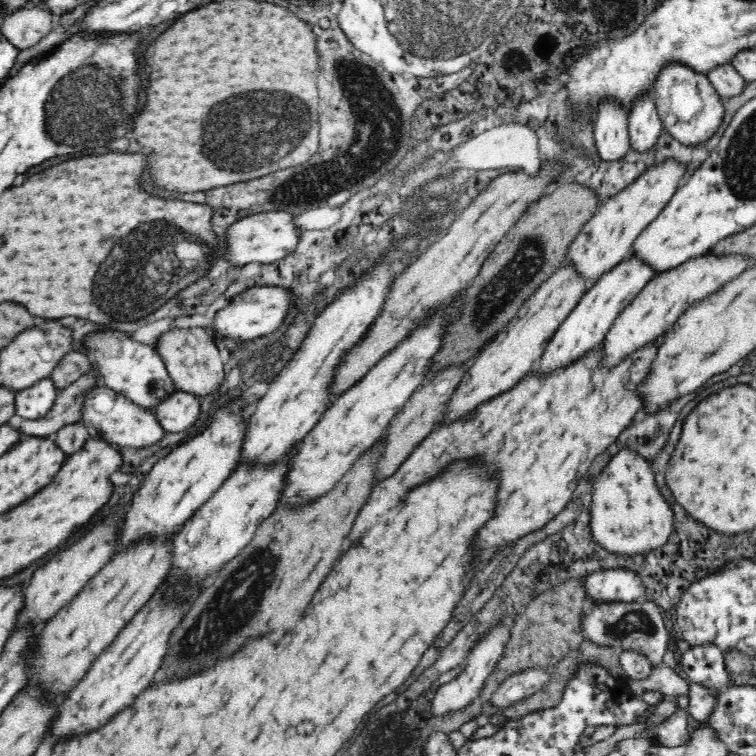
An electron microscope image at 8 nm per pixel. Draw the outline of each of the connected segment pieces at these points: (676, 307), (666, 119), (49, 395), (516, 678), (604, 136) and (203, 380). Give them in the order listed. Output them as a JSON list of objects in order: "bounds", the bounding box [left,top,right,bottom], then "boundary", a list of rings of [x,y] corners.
[{"bounds":[602,254,748,368],"boundary":[[[704,254],[657,274],[614,320],[602,344],[606,354],[604,366],[606,368],[616,366],[640,348],[659,342],[674,326],[677,318],[680,318],[690,306],[706,298],[708,294],[720,290],[720,286],[736,278],[746,266],[748,266],[748,260],[740,256],[706,256]]]},{"bounds":[650,63,725,146],"boundary":[[[680,63],[665,64],[654,81],[650,95],[663,128],[683,146],[700,146],[708,137],[720,131],[725,116],[723,98],[706,75],[700,75]]]},{"bounds":[15,378,58,420],"boundary":[[[50,378],[18,391],[15,395],[16,414],[28,420],[42,418],[53,407],[58,391]]]},{"bounds":[491,667,551,708],"boundary":[[[532,667],[509,676],[498,685],[491,696],[491,703],[496,708],[508,708],[527,699],[550,682],[551,671],[546,671],[544,667]]]},{"bounds":[593,99,631,161],"boundary":[[[602,99],[597,106],[597,115],[593,120],[593,133],[595,146],[600,158],[606,161],[613,161],[622,158],[628,149],[631,148],[629,143],[628,110],[620,105],[616,99]]]},{"bounds":[155,328,228,396],"boundary":[[[170,328],[161,334],[155,344],[157,354],[163,359],[166,370],[178,391],[188,392],[198,396],[215,394],[224,382],[228,367],[222,363],[219,350],[213,341],[213,336],[204,328]]]}]

